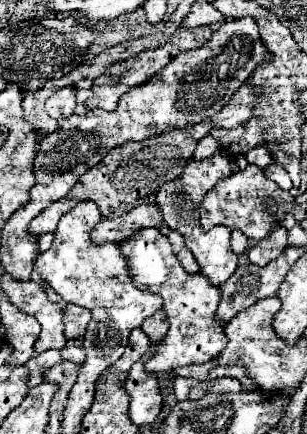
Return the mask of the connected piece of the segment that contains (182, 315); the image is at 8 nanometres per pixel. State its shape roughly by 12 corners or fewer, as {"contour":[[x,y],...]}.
{"contour":[[144,228],[122,244],[140,290],[160,294],[170,330],[146,370],[160,380],[228,342],[220,290],[188,274],[168,238]]}

